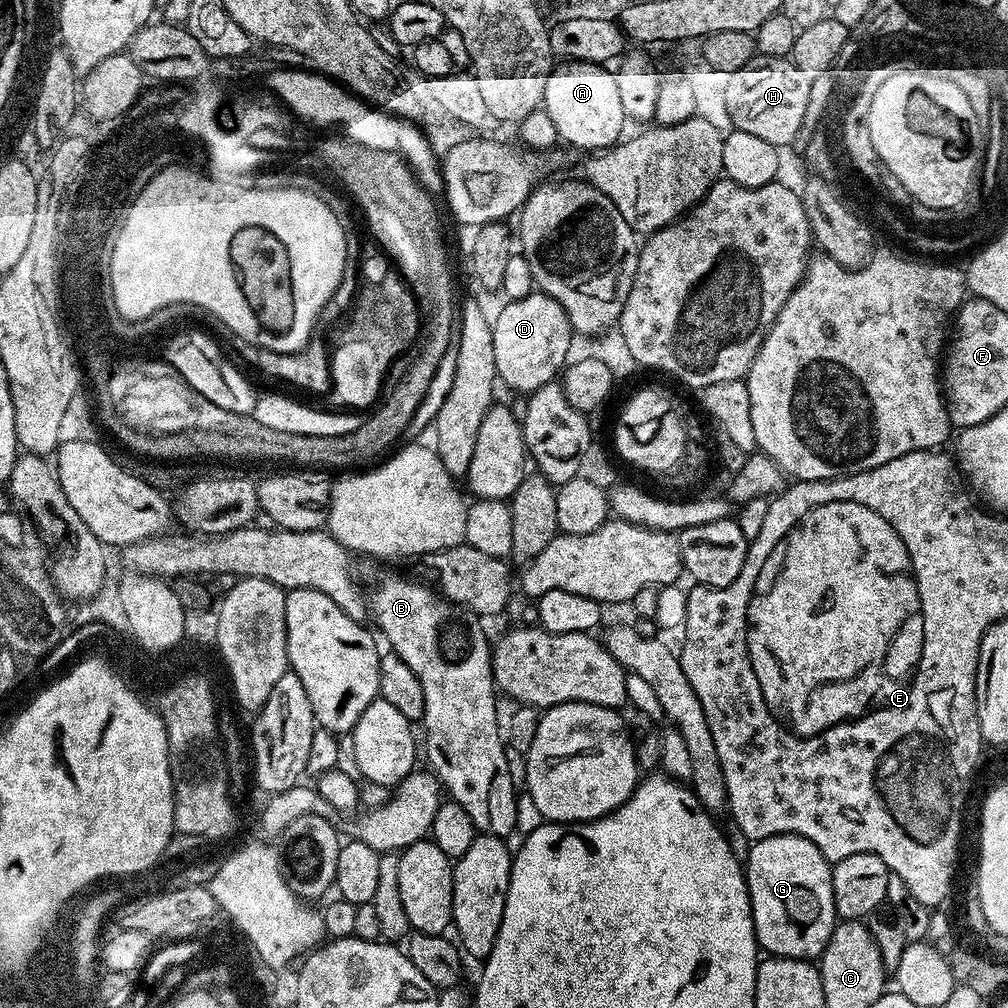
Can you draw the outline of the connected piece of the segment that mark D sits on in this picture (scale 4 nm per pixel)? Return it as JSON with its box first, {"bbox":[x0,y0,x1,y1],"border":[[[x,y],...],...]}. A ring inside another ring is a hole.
{"bbox":[492,290,574,394],"border":[[[533,290],[521,300],[508,300],[505,305],[494,316],[492,324],[496,374],[503,387],[505,384],[516,392],[529,394],[561,375],[574,339],[572,324],[566,318],[566,310],[562,310],[554,298],[539,290]]]}

